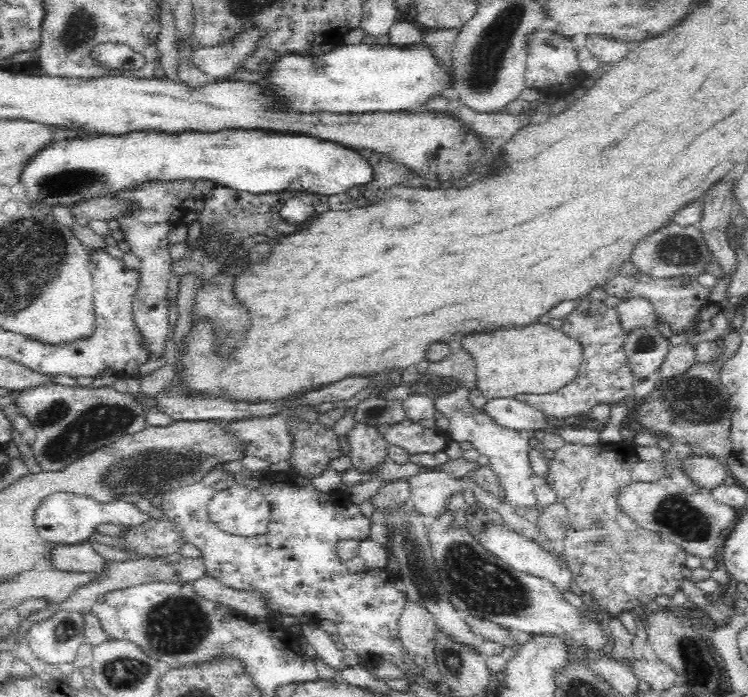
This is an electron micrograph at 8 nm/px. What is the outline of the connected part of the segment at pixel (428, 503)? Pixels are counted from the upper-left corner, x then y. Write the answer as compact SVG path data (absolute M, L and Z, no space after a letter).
M423 469L409 478L409 504L424 515L438 517L456 493L458 484L439 469Z

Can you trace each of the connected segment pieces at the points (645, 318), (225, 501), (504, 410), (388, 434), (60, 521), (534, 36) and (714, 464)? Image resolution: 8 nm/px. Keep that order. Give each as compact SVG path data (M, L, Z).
M631 298L615 306L624 334L638 327L658 327L657 314L650 301L645 298Z
M236 482L220 490L208 502L210 520L225 533L240 537L255 537L268 530L271 507L267 499L258 492L253 483Z
M494 398L485 404L485 414L495 424L511 430L549 432L546 418L532 406L511 398Z
M408 418L400 423L382 424L377 428L389 444L404 448L410 455L444 451L451 439L450 431L424 428L419 422Z
M68 492L50 494L37 506L34 520L39 535L49 544L55 545L80 544L86 540L92 540L96 526L99 524L120 524L120 526L138 526L146 522L150 517L148 513L142 513L136 507L135 498L116 499L108 503L100 503L88 496L80 496Z
M548 29L527 34L525 86L560 86L575 75L582 76L577 50L571 39Z
M701 452L688 459L683 464L683 470L698 487L708 489L710 492L714 488L720 488L726 475L730 474L724 460L705 456Z

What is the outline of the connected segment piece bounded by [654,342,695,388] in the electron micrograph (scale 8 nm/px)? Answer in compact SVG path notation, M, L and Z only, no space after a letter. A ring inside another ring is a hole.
M679 343L670 347L669 354L658 370L655 380L655 388L658 388L662 382L668 381L668 378L674 378L684 374L695 364L695 346L686 343Z

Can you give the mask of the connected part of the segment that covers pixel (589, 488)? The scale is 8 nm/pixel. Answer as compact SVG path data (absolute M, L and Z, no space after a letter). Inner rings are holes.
M624 441L600 442L592 446L565 443L555 450L554 459L549 461L547 484L556 493L557 502L562 503L568 513L569 528L560 547L571 570L574 586L579 592L590 594L611 616L631 609L642 610L647 602L652 602L661 594L671 597L685 579L682 568L687 552L660 533L641 529L617 504L622 488L635 482L660 480L664 472L664 464L640 460L634 447Z

